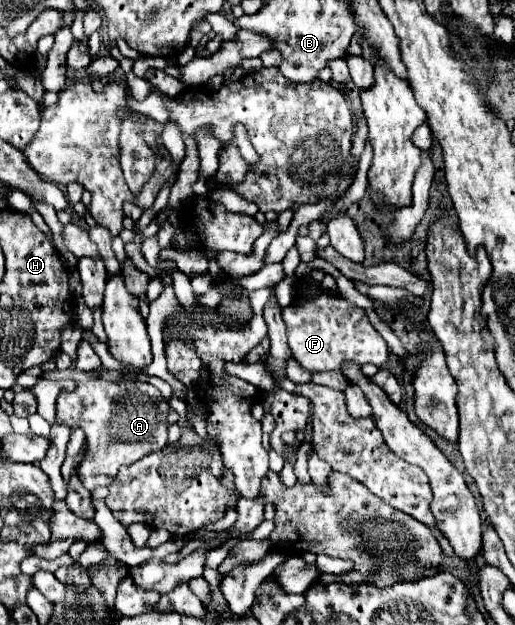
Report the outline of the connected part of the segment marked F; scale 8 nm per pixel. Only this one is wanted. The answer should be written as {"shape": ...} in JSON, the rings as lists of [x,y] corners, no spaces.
{"shape":[[[298,284],[296,296],[290,306],[282,308],[282,318],[288,328],[288,344],[292,358],[310,374],[342,370],[344,364],[376,364],[382,366],[388,360],[388,344],[370,324],[364,308],[352,306],[342,296],[328,294],[326,290],[316,290],[320,294],[310,294],[310,288]]]}

